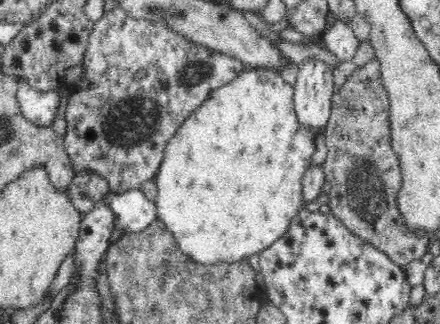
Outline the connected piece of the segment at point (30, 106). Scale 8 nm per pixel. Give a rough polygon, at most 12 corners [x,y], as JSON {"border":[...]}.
{"border":[[18,80],[17,100],[30,123],[50,126],[57,91],[35,91]]}

